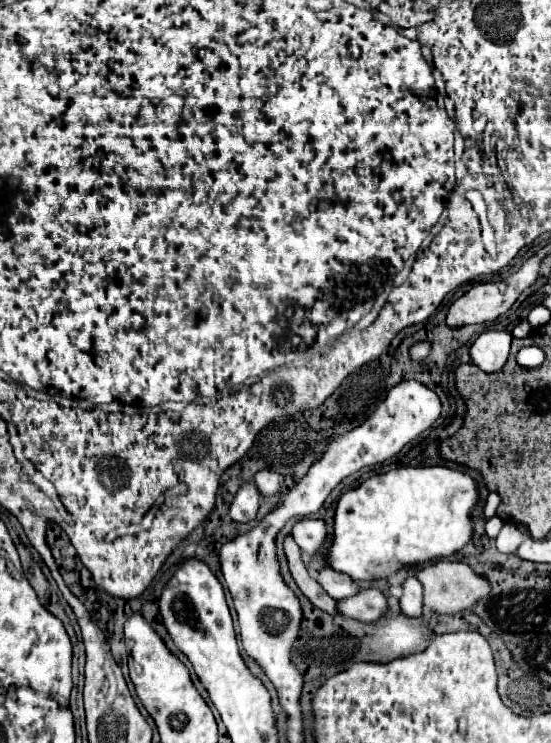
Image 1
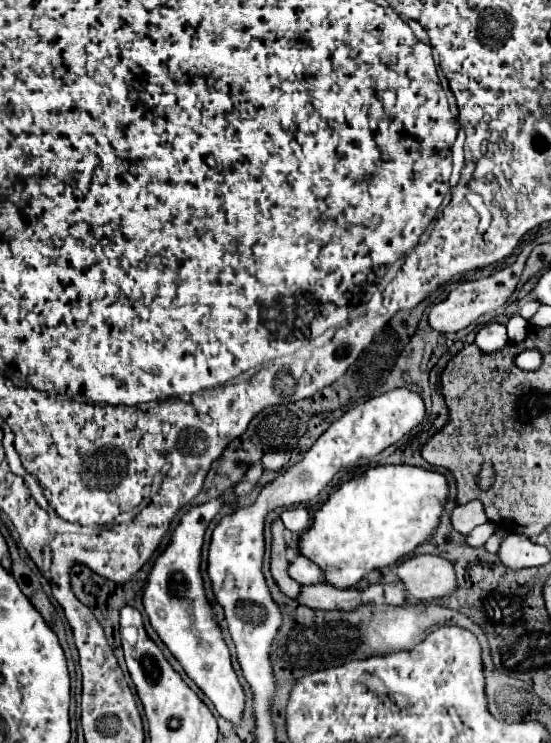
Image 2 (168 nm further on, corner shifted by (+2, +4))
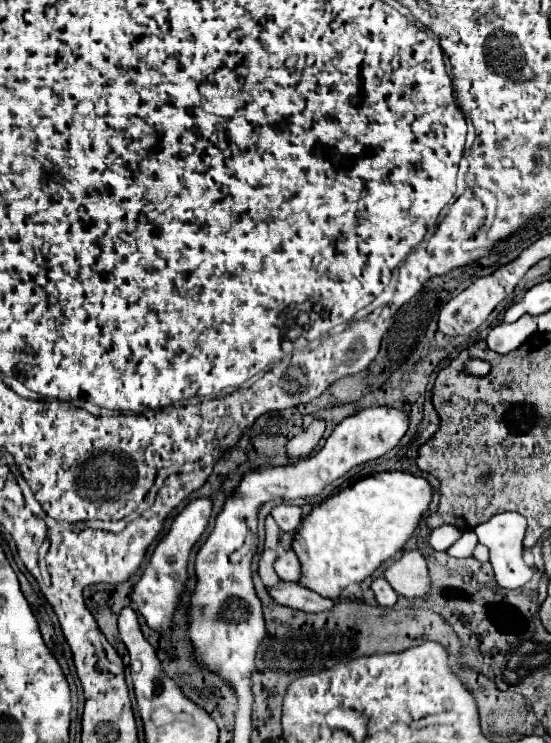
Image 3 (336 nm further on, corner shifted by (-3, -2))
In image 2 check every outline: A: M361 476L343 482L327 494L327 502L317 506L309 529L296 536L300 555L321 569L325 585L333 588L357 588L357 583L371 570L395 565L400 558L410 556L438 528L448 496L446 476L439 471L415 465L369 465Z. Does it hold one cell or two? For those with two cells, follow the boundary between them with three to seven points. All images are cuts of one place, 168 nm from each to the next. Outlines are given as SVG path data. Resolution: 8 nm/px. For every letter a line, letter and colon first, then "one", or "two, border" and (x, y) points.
A: one

